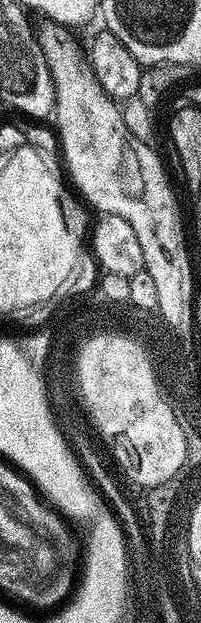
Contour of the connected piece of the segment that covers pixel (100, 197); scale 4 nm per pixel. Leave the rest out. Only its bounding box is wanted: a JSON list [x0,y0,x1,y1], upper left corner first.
[35,20,182,228]

